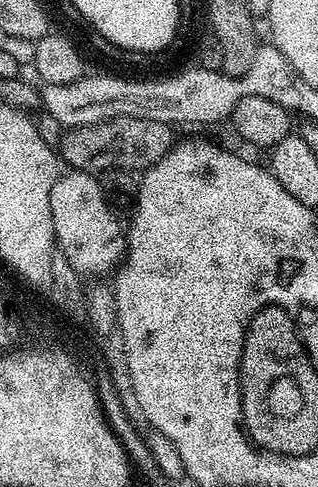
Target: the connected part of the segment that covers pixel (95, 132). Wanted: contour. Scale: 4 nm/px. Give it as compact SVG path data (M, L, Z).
M114 117L102 121L99 125L86 125L80 129L64 132L61 157L66 164L68 161L71 164L68 166L75 171L95 171L100 167L146 171L171 150L173 144L171 133L173 133L172 126L160 121L136 117Z

